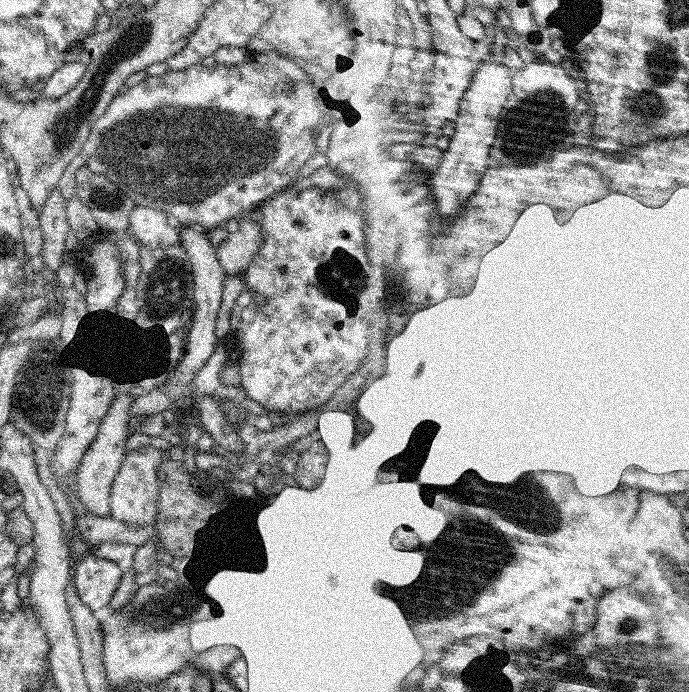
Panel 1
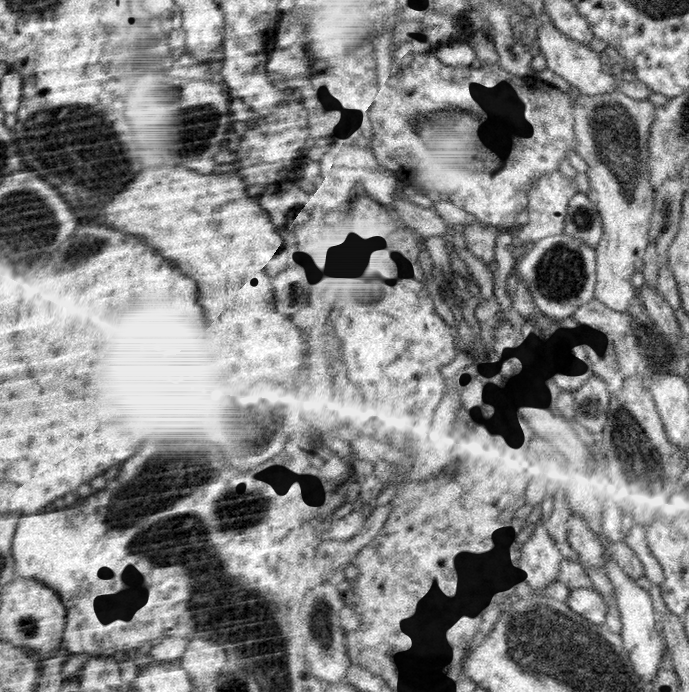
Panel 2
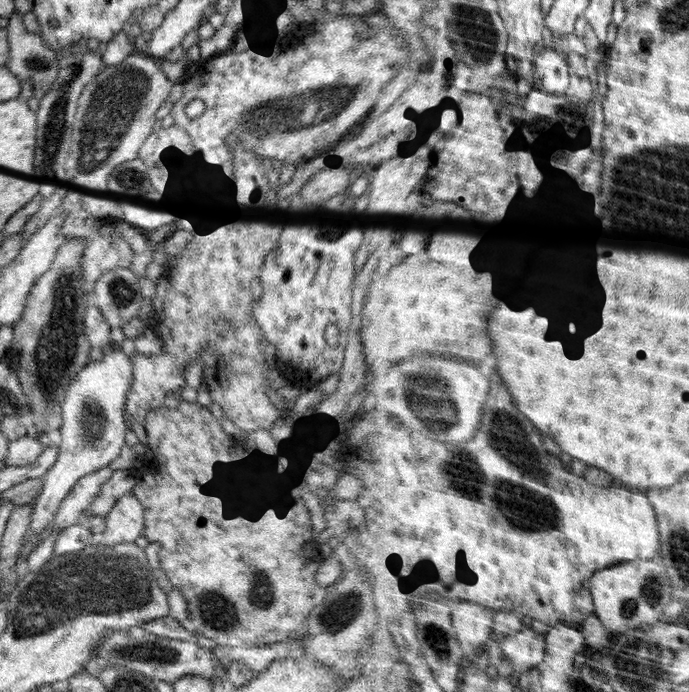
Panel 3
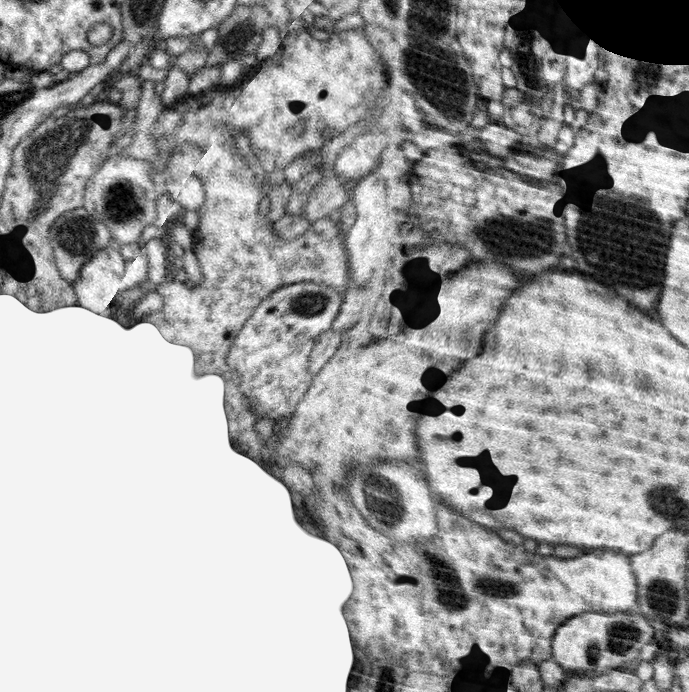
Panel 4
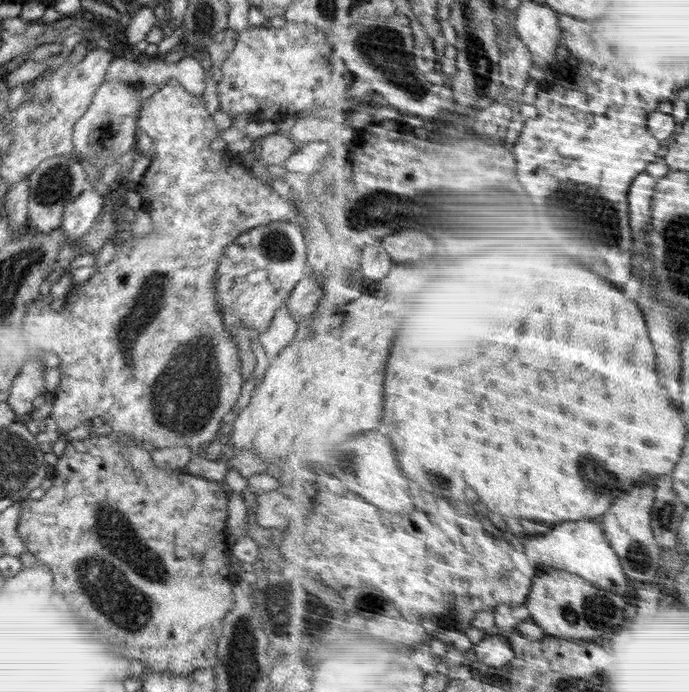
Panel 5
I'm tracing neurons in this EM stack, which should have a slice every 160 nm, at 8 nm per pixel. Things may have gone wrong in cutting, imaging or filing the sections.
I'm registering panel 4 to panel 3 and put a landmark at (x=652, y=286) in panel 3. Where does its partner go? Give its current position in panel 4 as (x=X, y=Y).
(x=609, y=367)

